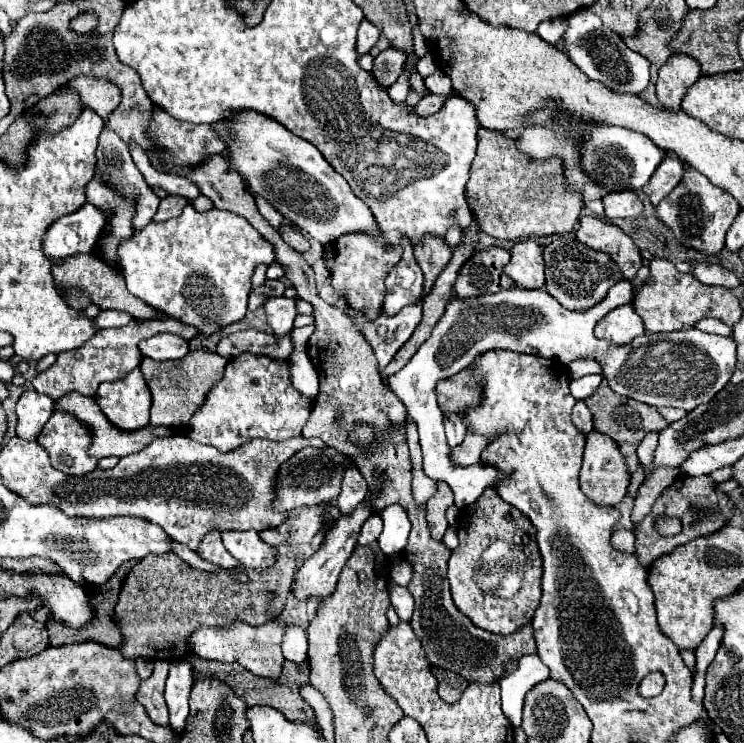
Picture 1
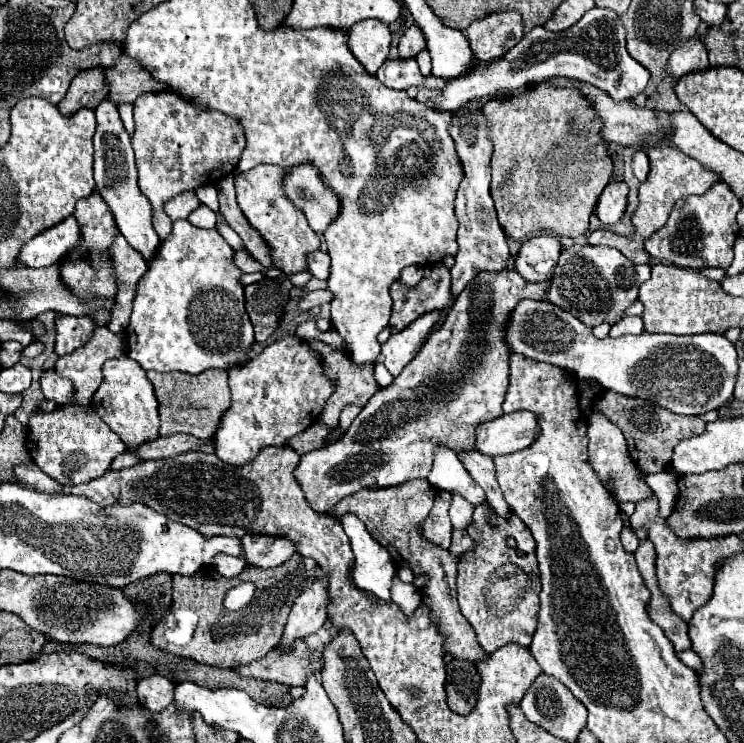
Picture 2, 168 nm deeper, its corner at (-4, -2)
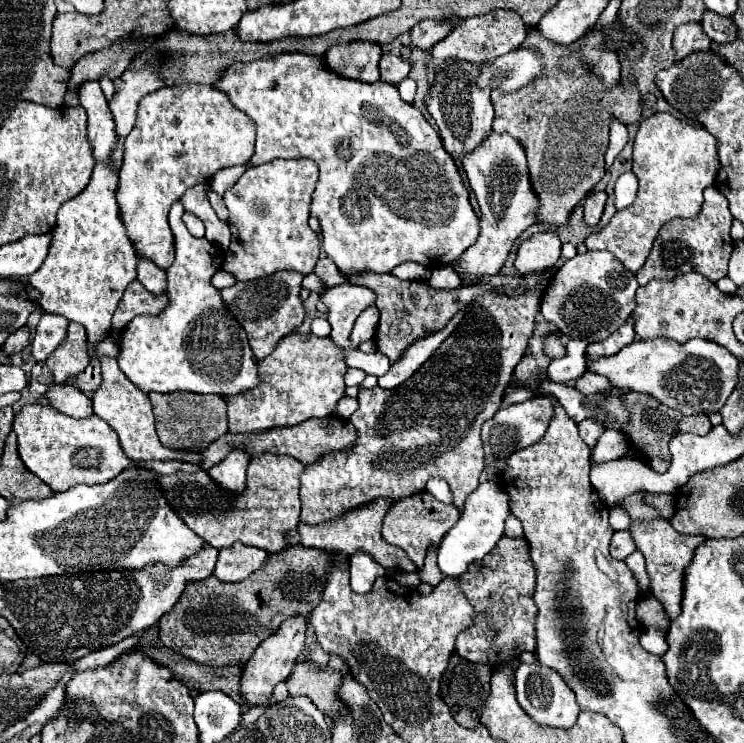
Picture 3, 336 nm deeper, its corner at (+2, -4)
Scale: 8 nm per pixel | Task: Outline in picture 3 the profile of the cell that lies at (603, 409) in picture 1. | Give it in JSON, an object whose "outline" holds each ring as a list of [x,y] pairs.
{"outline":[[[628,392],[624,396],[624,402],[628,404],[628,410],[632,412],[632,420],[630,420],[628,430],[626,430],[628,444],[632,444],[632,448],[638,448],[638,454],[644,460],[648,460],[646,464],[656,472],[666,472],[668,466],[670,466],[668,442],[672,440],[672,436],[682,434],[682,432],[692,432],[692,434],[706,436],[712,430],[712,424],[710,424],[706,414],[684,416],[680,410],[668,408],[668,406],[660,404],[654,396],[648,396],[648,394],[642,394],[642,392]]]}

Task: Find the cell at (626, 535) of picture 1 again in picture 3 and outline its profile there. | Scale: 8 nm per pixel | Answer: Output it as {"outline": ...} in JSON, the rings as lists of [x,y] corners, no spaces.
{"outline":[[[628,530],[614,532],[612,542],[610,542],[610,554],[614,558],[626,560],[626,556],[630,556],[634,550],[636,550],[636,544],[634,544],[634,538],[632,538],[632,534]]]}

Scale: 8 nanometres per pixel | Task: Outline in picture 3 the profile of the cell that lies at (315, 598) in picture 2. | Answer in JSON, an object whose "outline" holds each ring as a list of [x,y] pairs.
{"outline":[[[292,616],[278,628],[278,632],[274,632],[256,648],[254,656],[244,666],[242,680],[240,680],[240,686],[242,686],[240,694],[244,698],[244,710],[254,708],[254,706],[270,706],[270,696],[274,692],[274,686],[278,682],[284,682],[290,676],[292,666],[304,648],[306,626],[308,626],[308,620],[304,616]]]}

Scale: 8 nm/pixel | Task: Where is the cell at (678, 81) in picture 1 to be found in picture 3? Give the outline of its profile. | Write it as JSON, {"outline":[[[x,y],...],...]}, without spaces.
{"outline":[[[700,22],[684,24],[684,26],[676,28],[676,32],[674,32],[674,50],[676,50],[678,58],[684,58],[698,50],[708,52],[710,44],[712,44],[712,40],[704,34]]]}

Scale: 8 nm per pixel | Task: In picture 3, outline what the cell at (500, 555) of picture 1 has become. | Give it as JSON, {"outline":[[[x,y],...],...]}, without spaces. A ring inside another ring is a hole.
{"outline":[[[504,536],[496,548],[482,560],[476,560],[458,578],[468,602],[474,606],[474,624],[460,632],[456,652],[476,664],[496,666],[508,656],[520,652],[534,652],[536,648],[536,604],[532,600],[536,588],[536,572],[530,558],[528,542],[524,538]],[[500,656],[500,658],[498,658]]]}

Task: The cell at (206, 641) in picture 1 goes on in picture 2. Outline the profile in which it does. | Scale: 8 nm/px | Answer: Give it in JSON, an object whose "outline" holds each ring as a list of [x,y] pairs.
{"outline":[[[298,640],[294,642],[294,646],[290,646],[290,650],[286,650],[286,654],[274,648],[270,654],[254,660],[252,664],[234,666],[234,670],[238,670],[238,674],[244,674],[244,678],[262,678],[262,680],[288,684],[288,686],[304,686],[306,672],[308,670],[316,672],[322,668],[320,660],[316,664],[306,666],[308,656],[310,652],[308,652],[306,642]]]}

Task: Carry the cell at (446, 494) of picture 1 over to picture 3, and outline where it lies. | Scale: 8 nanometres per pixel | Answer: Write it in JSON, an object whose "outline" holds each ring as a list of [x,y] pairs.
{"outline":[[[418,492],[390,506],[388,514],[384,516],[384,524],[382,524],[382,538],[392,546],[402,548],[408,554],[408,558],[416,564],[416,568],[422,568],[428,544],[440,542],[458,520],[460,520],[460,512],[456,506],[442,504],[428,492]]]}

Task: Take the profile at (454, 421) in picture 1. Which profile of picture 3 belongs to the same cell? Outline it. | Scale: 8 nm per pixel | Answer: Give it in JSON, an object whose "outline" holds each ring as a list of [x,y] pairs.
{"outline":[[[508,516],[506,520],[506,536],[508,538],[524,538],[524,528],[516,516]]]}

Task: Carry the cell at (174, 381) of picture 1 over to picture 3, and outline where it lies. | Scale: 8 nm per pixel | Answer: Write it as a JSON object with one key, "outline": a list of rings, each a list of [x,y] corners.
{"outline":[[[152,392],[150,402],[154,406],[158,438],[168,448],[202,450],[208,448],[208,444],[212,444],[218,436],[228,432],[226,402],[216,394],[212,396],[212,394],[192,394],[192,392],[172,392],[172,394]]]}

